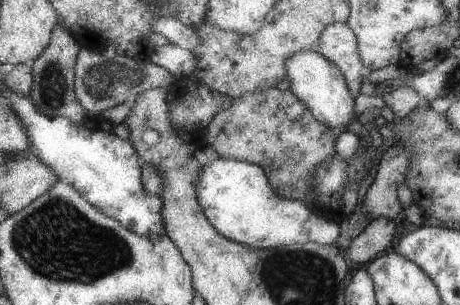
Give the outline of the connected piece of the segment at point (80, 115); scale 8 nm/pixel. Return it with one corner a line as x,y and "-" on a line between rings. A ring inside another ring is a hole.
57,18
57,24
52,28
51,40
47,48
29,64
32,67
33,82
28,95
40,111
58,113
76,124
81,124
81,122
83,124
85,120
89,120
88,117
91,114
77,102
75,92
73,92
73,66
75,66
75,54
79,46
69,34
69,29
59,22
61,20

